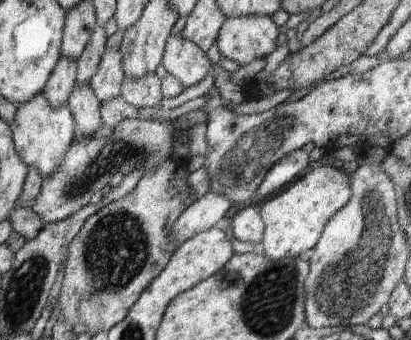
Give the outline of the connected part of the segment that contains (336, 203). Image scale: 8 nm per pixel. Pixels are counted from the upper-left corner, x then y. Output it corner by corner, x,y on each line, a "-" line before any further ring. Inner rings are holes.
321,166
308,170
304,177
280,192
280,195
276,194
258,206
265,225
261,239
265,255
278,261
298,258
304,251
310,251
317,244
332,214
342,209
350,196
349,179
342,169

